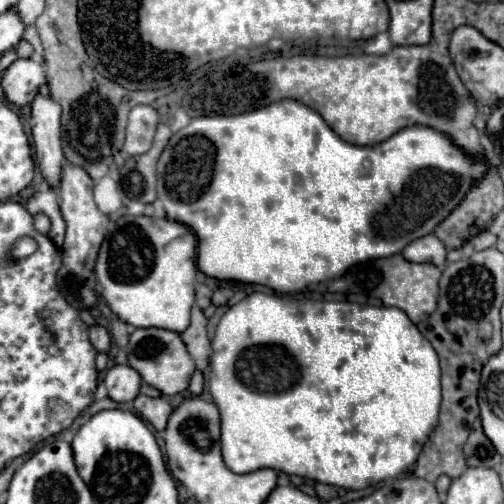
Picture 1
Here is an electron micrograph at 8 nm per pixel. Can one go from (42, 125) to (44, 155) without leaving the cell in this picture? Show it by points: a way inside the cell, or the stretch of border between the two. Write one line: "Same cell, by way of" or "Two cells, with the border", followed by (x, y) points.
Same cell, by way of (45, 140)

